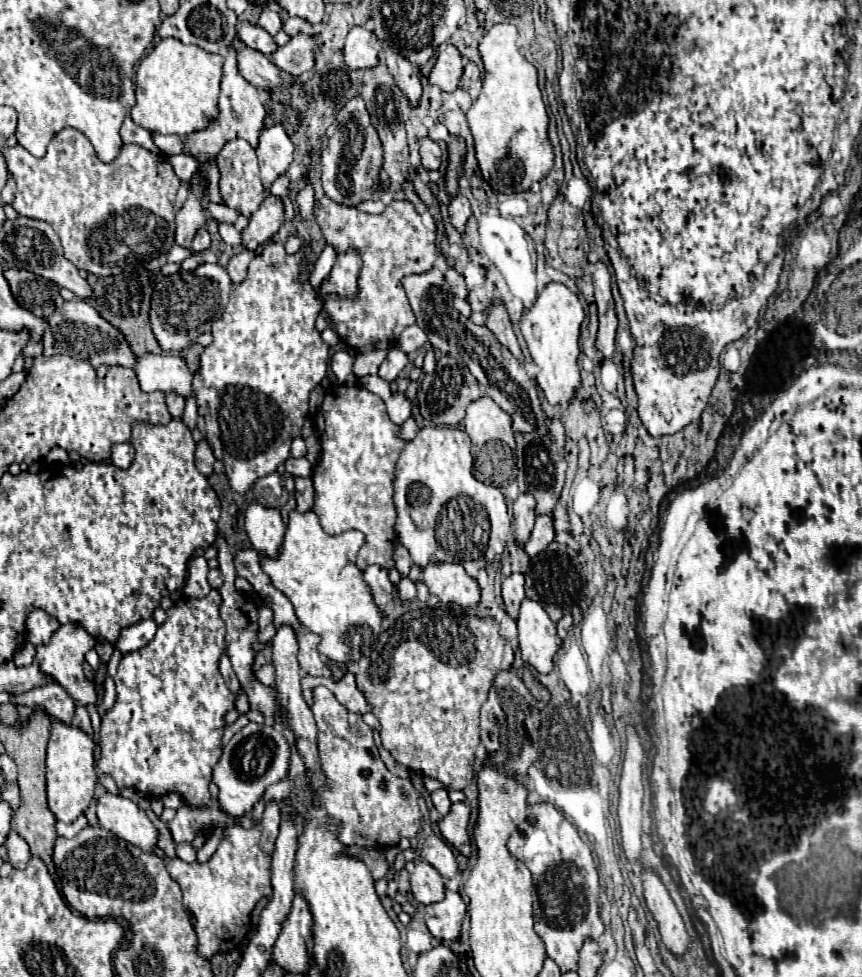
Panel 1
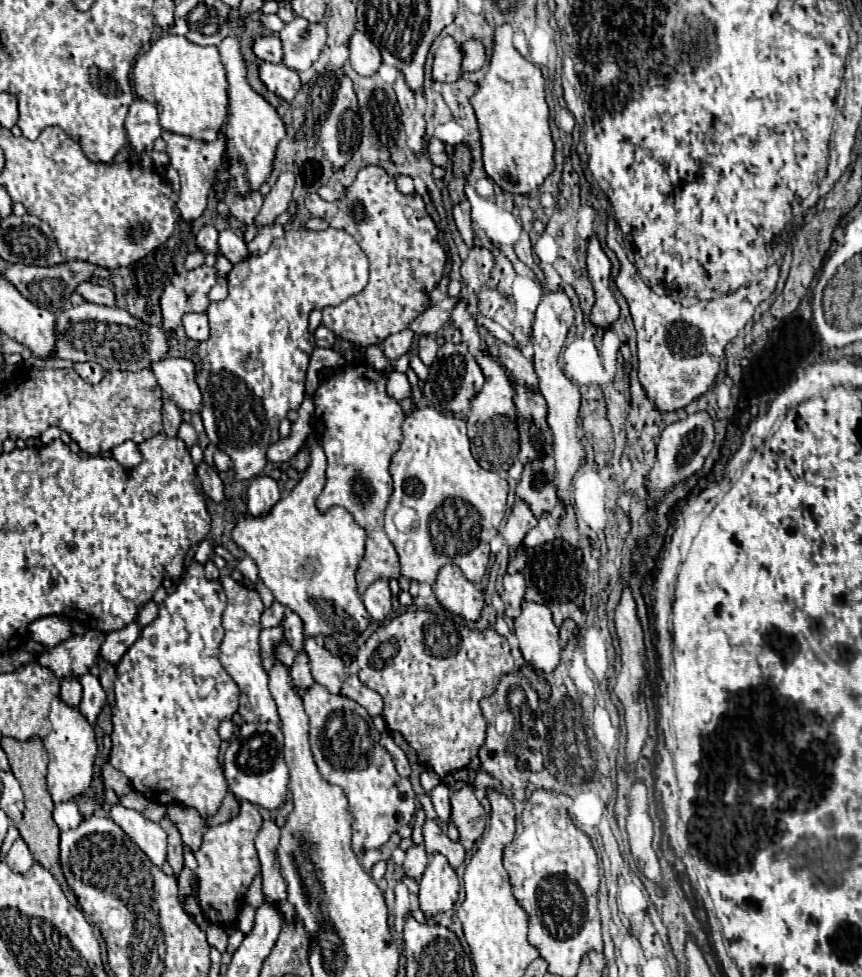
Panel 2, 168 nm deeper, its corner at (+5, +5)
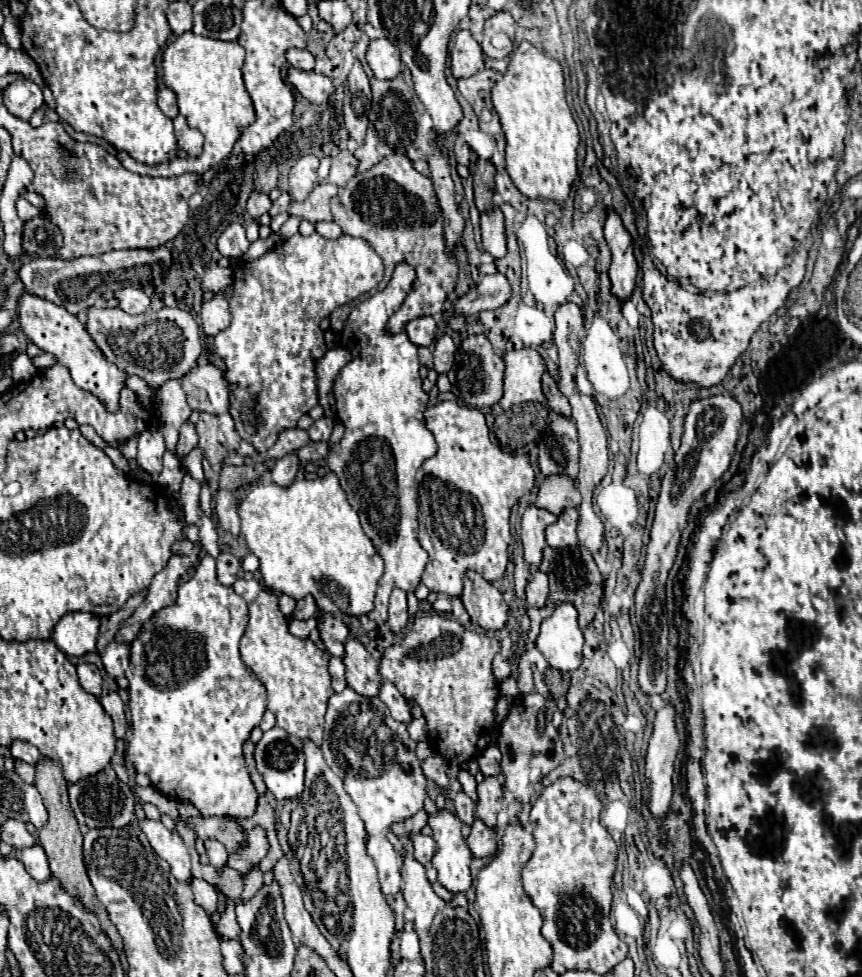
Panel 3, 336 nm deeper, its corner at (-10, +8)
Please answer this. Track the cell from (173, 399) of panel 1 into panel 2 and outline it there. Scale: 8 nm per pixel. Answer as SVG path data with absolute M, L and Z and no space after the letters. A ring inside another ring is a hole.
M165 397L163 399L163 431L169 437L175 437L179 425L181 425L181 411L179 411L179 407L171 399Z

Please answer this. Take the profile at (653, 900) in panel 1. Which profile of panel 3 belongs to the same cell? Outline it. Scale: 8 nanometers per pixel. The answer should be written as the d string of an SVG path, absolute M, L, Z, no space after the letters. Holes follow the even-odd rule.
M664 702L664 708L658 710L656 720L654 720L654 734L648 742L648 752L646 752L646 784L650 788L650 810L656 818L664 818L670 806L670 798L674 792L672 784L672 774L674 774L674 760L680 748L680 738L676 730L676 710L670 702Z

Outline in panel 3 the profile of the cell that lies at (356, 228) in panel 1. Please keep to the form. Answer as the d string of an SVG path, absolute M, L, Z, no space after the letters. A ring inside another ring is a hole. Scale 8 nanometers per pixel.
M390 154L370 170L350 178L348 184L342 188L342 192L332 198L332 216L344 234L364 238L382 258L386 268L384 280L376 290L372 290L370 294L366 292L364 296L344 306L338 306L330 314L330 324L334 332L340 332L340 328L344 328L344 320L348 318L348 312L356 304L360 304L362 300L366 300L368 296L372 296L374 292L382 290L388 284L394 266L398 262L408 262L416 268L416 282L412 292L400 306L400 310L390 318L388 330L402 332L410 320L420 316L436 316L444 310L444 302L456 286L458 266L456 258L444 252L444 230L442 230L444 218L438 206L434 184L428 176L414 170L406 154Z

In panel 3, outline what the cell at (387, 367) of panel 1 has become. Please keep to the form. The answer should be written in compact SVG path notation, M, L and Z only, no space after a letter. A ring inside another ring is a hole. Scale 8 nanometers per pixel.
M422 316L422 318L410 320L410 322L406 324L408 338L410 338L412 344L416 344L416 346L430 346L430 344L434 344L436 330L438 330L438 324L436 324L434 316Z

